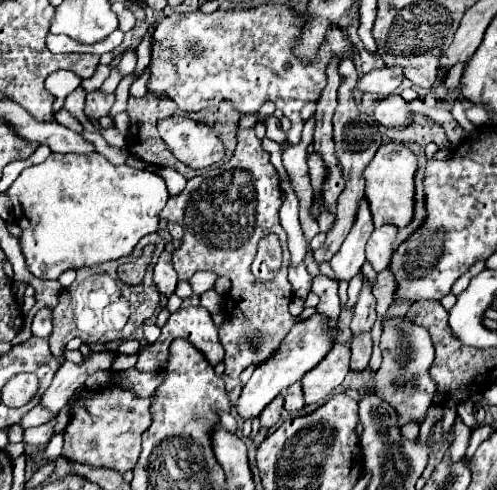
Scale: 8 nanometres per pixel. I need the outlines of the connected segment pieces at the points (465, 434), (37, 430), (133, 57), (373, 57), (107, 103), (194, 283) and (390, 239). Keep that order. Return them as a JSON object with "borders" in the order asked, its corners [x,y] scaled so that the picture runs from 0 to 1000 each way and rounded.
{"borders":[[[[918,853],[918,873],[913,873],[913,898],[905,906],[905,943],[922,943],[938,931],[938,914],[942,914],[942,902],[946,902],[946,890],[950,890],[950,878],[942,869],[934,869],[934,861],[926,853]]],[[[113,853],[85,869],[64,871],[50,878],[46,902],[62,908],[76,908],[97,902],[105,892]]],[[[272,100],[260,102],[256,110],[249,110],[233,135],[245,155],[268,149],[276,129],[276,108]]],[[[724,102],[724,122],[728,122],[728,147],[773,139],[769,118],[761,110],[744,110],[740,102]]],[[[189,184],[173,196],[169,237],[177,245],[201,245],[205,237],[217,237],[225,212],[229,212],[229,192],[205,192],[201,184]]],[[[394,555],[378,576],[382,576],[382,584],[386,584],[386,596],[390,596],[394,604],[402,604],[402,600],[410,600],[414,592],[423,592],[423,588],[431,584],[435,559],[427,559],[427,555]]],[[[777,457],[769,465],[757,465],[753,478],[744,482],[740,502],[736,502],[736,531],[748,539],[748,547],[757,555],[781,551],[781,535],[789,527],[797,478],[801,478],[801,465],[789,457]]]]}

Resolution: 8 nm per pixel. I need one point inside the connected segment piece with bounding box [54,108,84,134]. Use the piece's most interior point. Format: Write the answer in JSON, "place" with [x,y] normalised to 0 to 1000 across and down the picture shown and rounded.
{"place":[129,239]}

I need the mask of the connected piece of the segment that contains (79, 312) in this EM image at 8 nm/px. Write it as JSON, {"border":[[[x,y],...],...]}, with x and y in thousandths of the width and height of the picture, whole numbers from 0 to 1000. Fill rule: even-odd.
{"border":[[[316,473],[298,478],[278,494],[262,522],[211,535],[201,539],[201,543],[169,545],[155,551],[153,571],[141,582],[141,588],[125,592],[121,616],[105,633],[105,665],[109,665],[109,673],[105,673],[105,686],[101,686],[101,712],[121,741],[131,737],[127,733],[127,714],[133,710],[137,694],[159,688],[173,690],[173,698],[177,700],[193,700],[262,690],[262,682],[278,665],[286,665],[294,649],[302,649],[310,641],[310,633],[322,620],[322,600],[310,588],[308,547],[320,520],[332,510],[332,498],[332,492]],[[306,490],[314,490],[314,508],[296,549],[294,563],[286,571],[286,580],[278,580],[278,584],[254,584],[254,580],[245,580],[237,571],[237,543],[256,537],[256,533],[266,533],[284,520],[286,510]]]}

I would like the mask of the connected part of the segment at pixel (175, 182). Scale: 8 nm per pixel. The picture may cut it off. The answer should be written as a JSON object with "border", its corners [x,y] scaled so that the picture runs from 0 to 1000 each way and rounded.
{"border":[[[318,341],[318,347],[320,355],[334,363],[334,380],[344,400],[358,398],[366,392],[376,373],[376,365],[366,355],[346,343]]]}

